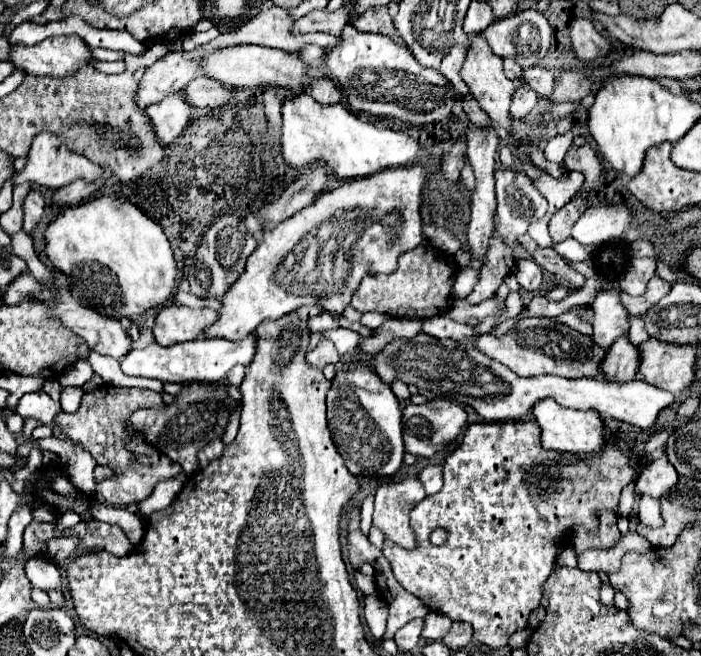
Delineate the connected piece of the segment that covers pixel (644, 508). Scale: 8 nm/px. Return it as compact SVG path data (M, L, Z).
M649 495L641 497L641 505L639 505L639 521L647 527L659 527L661 521L661 511L659 511L659 501L651 499Z

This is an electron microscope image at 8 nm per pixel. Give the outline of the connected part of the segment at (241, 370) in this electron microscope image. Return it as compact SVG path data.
M237 365L237 367L233 367L233 369L229 371L229 375L225 377L225 383L239 387L241 381L243 381L243 377L245 377L245 367L243 367L243 365Z

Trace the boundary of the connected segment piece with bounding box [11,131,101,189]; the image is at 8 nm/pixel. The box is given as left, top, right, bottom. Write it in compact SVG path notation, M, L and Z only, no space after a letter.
M41 131L39 135L33 137L33 143L31 143L31 149L27 153L27 163L25 163L23 171L15 173L11 177L11 183L13 183L13 187L23 185L23 183L31 183L31 185L41 185L41 187L49 187L49 189L59 189L59 187L65 187L65 185L73 183L77 177L83 177L85 181L93 181L99 175L101 175L101 167L93 165L83 155L77 155L77 153L69 151L61 143L61 139L57 139L53 133Z

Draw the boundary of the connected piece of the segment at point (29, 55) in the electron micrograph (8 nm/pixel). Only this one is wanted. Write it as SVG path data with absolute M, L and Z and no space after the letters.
M63 35L63 37L47 37L31 47L23 43L13 43L9 45L7 61L29 75L65 77L73 75L77 67L91 65L87 57L89 49L81 37Z

